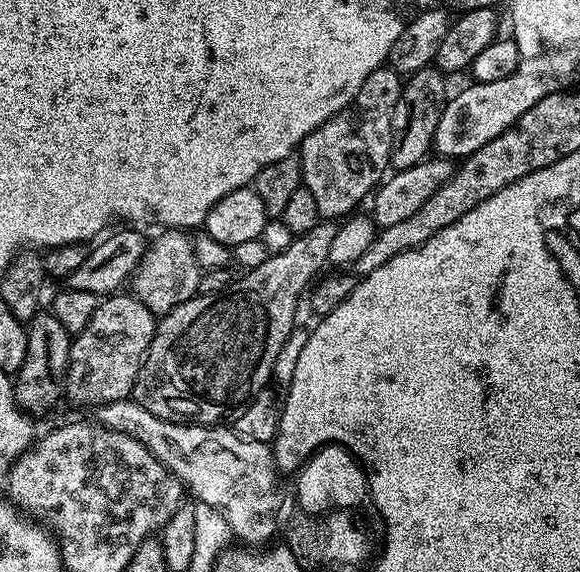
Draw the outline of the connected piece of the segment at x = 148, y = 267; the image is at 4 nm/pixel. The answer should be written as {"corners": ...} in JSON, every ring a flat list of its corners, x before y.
{"corners":[[169,228,157,243,146,249,143,260,131,279,131,293,138,298,154,316,164,316,179,304,198,297,203,271,195,260,193,243,188,233,177,228]]}

